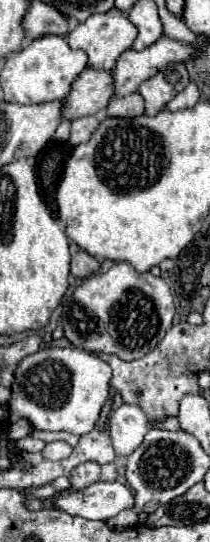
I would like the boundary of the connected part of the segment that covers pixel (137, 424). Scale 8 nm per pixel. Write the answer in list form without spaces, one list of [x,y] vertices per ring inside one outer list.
[[[121,404],[111,412],[109,434],[113,440],[115,456],[129,456],[149,432],[149,420],[141,408],[133,404]]]

